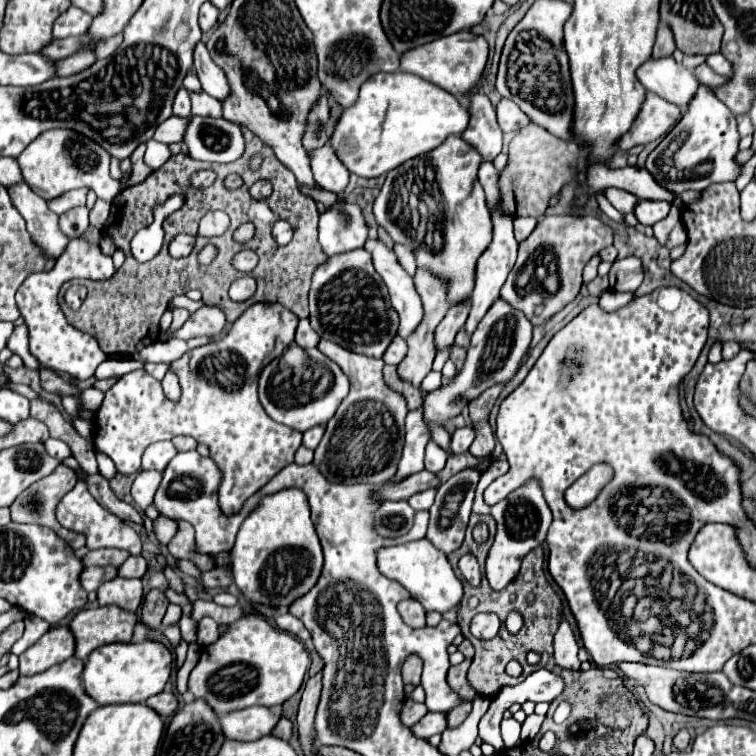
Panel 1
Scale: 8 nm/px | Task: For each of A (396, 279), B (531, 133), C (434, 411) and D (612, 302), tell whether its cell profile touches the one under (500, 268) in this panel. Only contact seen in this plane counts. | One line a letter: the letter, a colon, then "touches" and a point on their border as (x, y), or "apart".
A: apart
B: touches (503, 213)
C: touches (484, 315)
D: apart

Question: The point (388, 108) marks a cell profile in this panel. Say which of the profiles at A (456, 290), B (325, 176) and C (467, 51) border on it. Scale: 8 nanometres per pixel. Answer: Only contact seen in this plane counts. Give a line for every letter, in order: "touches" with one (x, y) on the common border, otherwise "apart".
A: touches (423, 155)
B: touches (339, 159)
C: touches (429, 81)

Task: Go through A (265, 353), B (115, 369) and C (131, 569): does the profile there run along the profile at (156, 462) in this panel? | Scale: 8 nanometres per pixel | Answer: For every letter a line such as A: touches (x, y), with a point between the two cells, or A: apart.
A: touches (149, 445)
B: apart
C: apart

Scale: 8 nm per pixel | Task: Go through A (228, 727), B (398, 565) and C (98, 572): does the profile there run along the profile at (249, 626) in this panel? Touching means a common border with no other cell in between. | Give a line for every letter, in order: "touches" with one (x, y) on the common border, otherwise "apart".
A: touches (248, 707)
B: apart
C: apart

